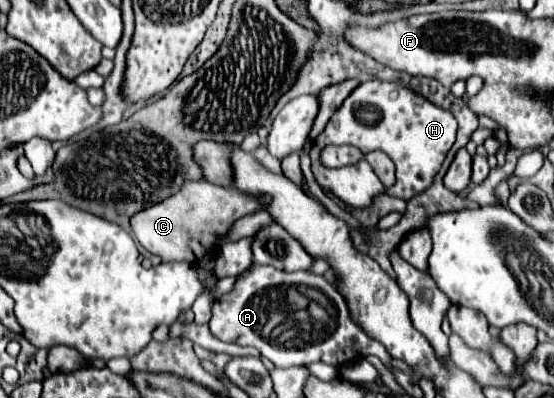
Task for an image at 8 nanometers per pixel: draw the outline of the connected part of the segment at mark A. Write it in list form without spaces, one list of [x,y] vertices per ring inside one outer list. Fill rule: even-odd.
[[[254,265],[248,273],[244,273],[244,275],[234,283],[234,289],[232,289],[230,293],[224,293],[220,299],[214,301],[209,328],[212,331],[212,335],[218,337],[220,341],[256,347],[266,359],[270,359],[270,361],[274,363],[274,367],[282,367],[282,369],[294,367],[294,365],[306,367],[306,365],[316,363],[316,361],[322,361],[322,363],[340,367],[340,365],[358,361],[358,359],[368,357],[368,355],[380,357],[380,361],[382,361],[386,367],[390,367],[390,361],[392,361],[392,357],[388,355],[388,351],[384,351],[384,347],[380,347],[380,343],[376,343],[374,339],[370,339],[370,337],[350,319],[346,301],[344,301],[342,295],[336,291],[336,287],[334,287],[330,281],[326,281],[324,277],[312,275],[312,273],[286,273],[286,271],[280,271],[280,269],[274,269],[274,267]],[[290,287],[294,287],[296,293],[300,291],[304,297],[310,299],[308,311],[306,311],[306,307],[304,307],[304,309],[288,309],[288,307],[284,307],[284,299],[288,297],[288,289],[290,289]],[[274,301],[280,301],[280,303],[282,303],[280,309],[274,309],[274,307],[276,307]]]

